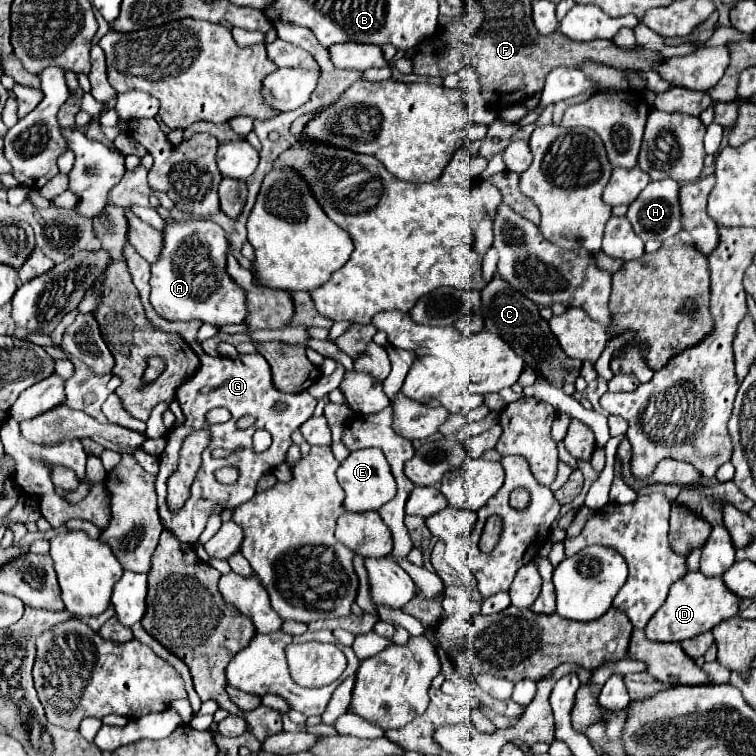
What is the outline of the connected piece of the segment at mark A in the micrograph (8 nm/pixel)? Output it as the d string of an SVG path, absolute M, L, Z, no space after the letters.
M213 220L175 222L163 230L163 252L151 266L151 304L167 320L201 320L213 326L241 324L247 316L243 290L225 272L227 240Z

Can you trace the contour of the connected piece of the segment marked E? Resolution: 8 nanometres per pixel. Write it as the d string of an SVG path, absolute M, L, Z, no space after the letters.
M365 448L365 450L351 452L337 468L337 480L345 490L343 504L347 512L379 510L383 504L387 504L395 496L395 490L397 490L391 468L379 448Z

